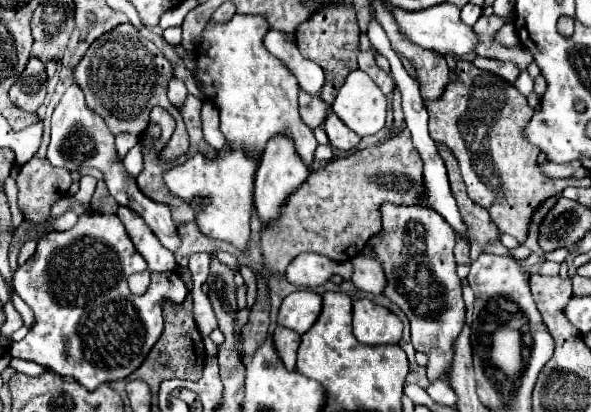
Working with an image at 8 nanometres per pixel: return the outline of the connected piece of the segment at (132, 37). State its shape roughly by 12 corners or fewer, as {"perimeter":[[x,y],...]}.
{"perimeter":[[131,24],[99,36],[75,66],[87,106],[111,134],[141,134],[161,106],[189,140],[167,98],[169,60]]}

